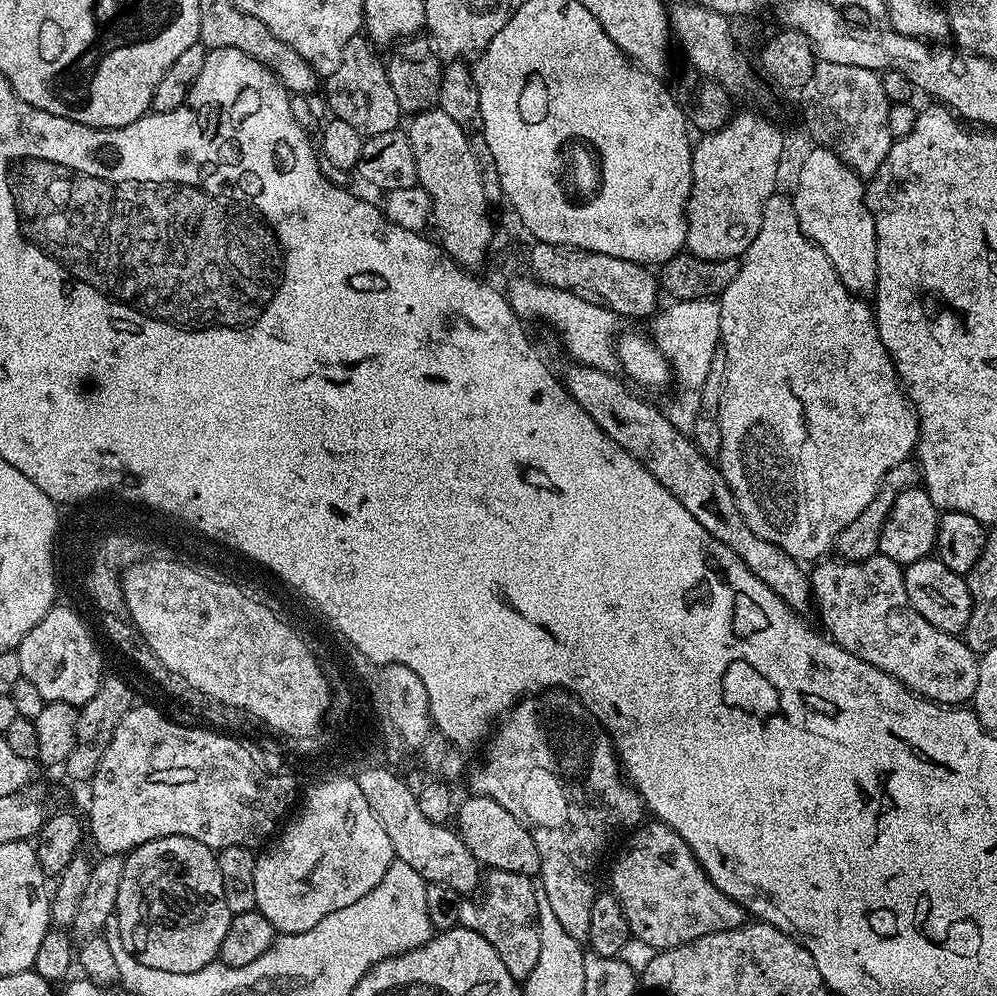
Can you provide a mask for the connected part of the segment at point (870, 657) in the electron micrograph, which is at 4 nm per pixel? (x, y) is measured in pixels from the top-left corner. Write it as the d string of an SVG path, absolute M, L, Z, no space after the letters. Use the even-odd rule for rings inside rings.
M879 554L865 560L828 559L821 559L813 567L817 568L811 569L810 579L815 611L820 611L820 620L825 628L823 631L834 643L850 654L861 656L870 662L870 666L878 666L878 670L890 674L890 678L926 700L949 706L967 705L978 686L980 662L977 653L959 635L930 626L930 622L926 622L926 618L922 618L922 614L910 606L904 585L904 568Z

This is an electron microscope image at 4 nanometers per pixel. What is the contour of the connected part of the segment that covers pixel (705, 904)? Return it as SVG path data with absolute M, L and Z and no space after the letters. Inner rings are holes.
M651 823L637 827L627 837L628 845L621 850L620 857L612 864L610 892L619 902L620 909L624 911L629 933L642 942L649 943L653 948L663 950L689 944L706 934L718 934L742 927L746 922L744 909L735 904L729 896L722 894L722 890L718 890L714 882L710 882L710 878L704 873L684 839L666 824Z

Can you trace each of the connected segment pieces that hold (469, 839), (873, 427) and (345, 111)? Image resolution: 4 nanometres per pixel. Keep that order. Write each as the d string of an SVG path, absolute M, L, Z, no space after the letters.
M469 795L469 800L464 805L459 805L454 816L455 831L460 833L464 845L474 854L474 858L485 869L506 870L514 874L526 874L533 878L539 877L540 859L538 846L534 846L534 838L530 838L528 827L506 806L498 806L488 796Z
M774 194L766 202L766 206L762 210L762 226L758 226L758 234L754 234L754 242L750 242L750 246L744 251L744 255L739 257L740 269L734 278L734 282L730 282L730 286L726 286L726 290L718 297L720 306L720 344L722 345L722 355L724 357L724 393L722 394L722 402L720 403L720 419L718 421L722 430L722 450L718 457L718 467L722 478L726 478L726 486L730 486L730 490L734 494L734 502L738 506L738 510L742 514L742 518L746 518L746 526L750 526L750 530L754 530L754 534L758 534L758 538L766 538L766 542L774 542L774 546L778 546L782 550L786 550L786 554L790 554L794 559L807 562L816 562L825 555L827 548L831 549L835 545L838 534L842 534L842 530L846 530L846 526L850 526L850 522L854 522L854 518L858 518L858 514L862 514L862 510L866 510L870 498L874 498L874 494L879 490L881 482L886 478L886 470L890 470L890 466L898 466L898 462L909 459L915 453L916 440L920 436L920 421L916 415L916 409L912 407L902 385L899 376L896 375L896 367L892 361L891 354L886 350L886 346L882 346L882 338L878 334L878 326L876 325L876 317L873 309L868 308L861 297L852 293L838 278L838 274L834 270L834 266L830 262L830 258L826 258L826 254L815 244L810 238L806 238L806 234L802 230L802 226L798 226L798 214L794 214L794 206L792 205L791 195Z
M358 34L350 38L350 42L346 42L344 47L344 58L340 61L338 70L327 76L322 84L322 92L324 88L331 115L337 120L347 122L349 126L354 126L354 130L358 130L365 138L397 131L399 124L396 123L402 119L385 61L382 56L380 60L375 51L379 52L370 43L367 35Z

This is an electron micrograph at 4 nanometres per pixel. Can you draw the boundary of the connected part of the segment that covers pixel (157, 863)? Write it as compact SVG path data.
M185 836L154 838L124 856L122 882L118 885L114 927L120 932L122 942L126 942L126 950L130 950L130 954L134 954L134 958L138 958L138 962L142 962L142 966L154 966L154 970L170 970L170 974L190 974L194 970L202 970L219 957L220 947L226 938L226 930L230 930L232 917L230 906L226 906L226 890L222 890L222 874L218 870L216 852L202 846L202 842L194 842L194 838L186 838Z

